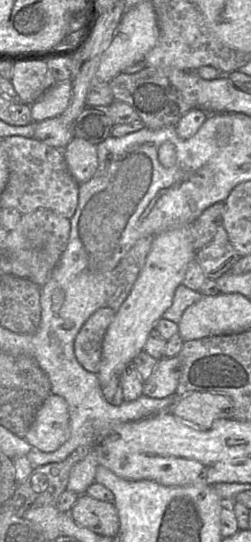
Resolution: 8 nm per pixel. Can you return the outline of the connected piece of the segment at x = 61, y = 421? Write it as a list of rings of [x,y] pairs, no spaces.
[[[50,393],[38,409],[26,435],[26,441],[43,452],[54,452],[70,436],[70,416],[67,402]]]

